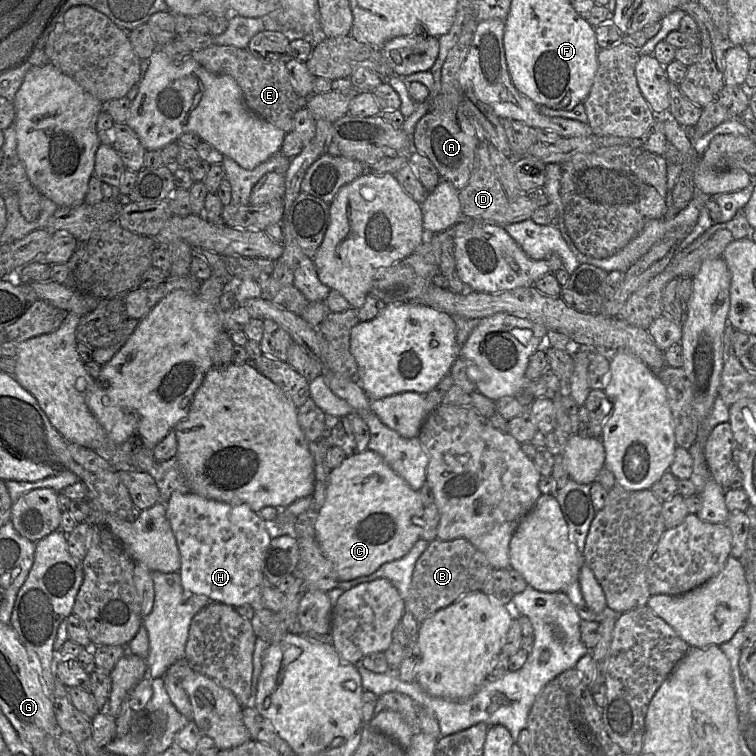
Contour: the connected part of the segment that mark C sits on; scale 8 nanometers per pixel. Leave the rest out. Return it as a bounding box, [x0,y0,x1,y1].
[315,450,424,582]

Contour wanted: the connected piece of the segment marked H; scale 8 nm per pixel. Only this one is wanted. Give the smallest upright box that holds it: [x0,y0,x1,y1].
[166,491,274,637]

